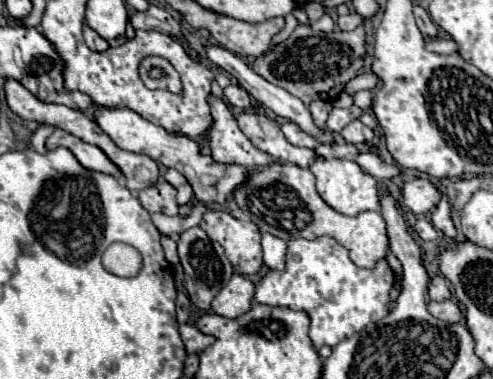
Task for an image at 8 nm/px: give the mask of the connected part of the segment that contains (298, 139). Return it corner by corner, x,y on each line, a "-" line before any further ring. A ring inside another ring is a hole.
286,121
286,123
282,123
280,127
282,127
282,133
286,135
286,139
288,139
292,145
314,149
314,143
316,143
316,141
314,141
314,137
312,137
312,135
308,135
308,133
304,133
296,123

